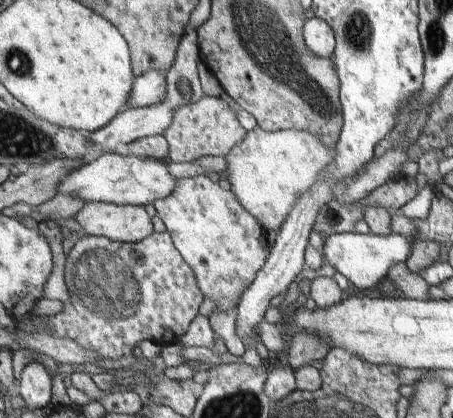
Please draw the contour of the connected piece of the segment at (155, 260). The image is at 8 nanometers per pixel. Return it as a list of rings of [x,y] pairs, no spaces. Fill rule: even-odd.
[[[169,231],[156,232],[136,243],[118,242],[96,235],[81,238],[67,260],[67,285],[72,303],[65,304],[64,311],[52,317],[56,326],[55,337],[74,338],[84,348],[100,350],[110,360],[122,360],[134,354],[141,341],[150,340],[164,345],[179,341],[188,334],[207,299],[194,268],[176,247]]]

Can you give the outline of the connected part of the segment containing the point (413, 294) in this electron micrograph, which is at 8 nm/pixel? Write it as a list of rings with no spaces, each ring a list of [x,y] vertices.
[[[405,262],[392,264],[386,277],[396,284],[397,292],[404,294],[406,298],[420,301],[430,300],[430,286],[422,276],[416,272],[410,272]]]

